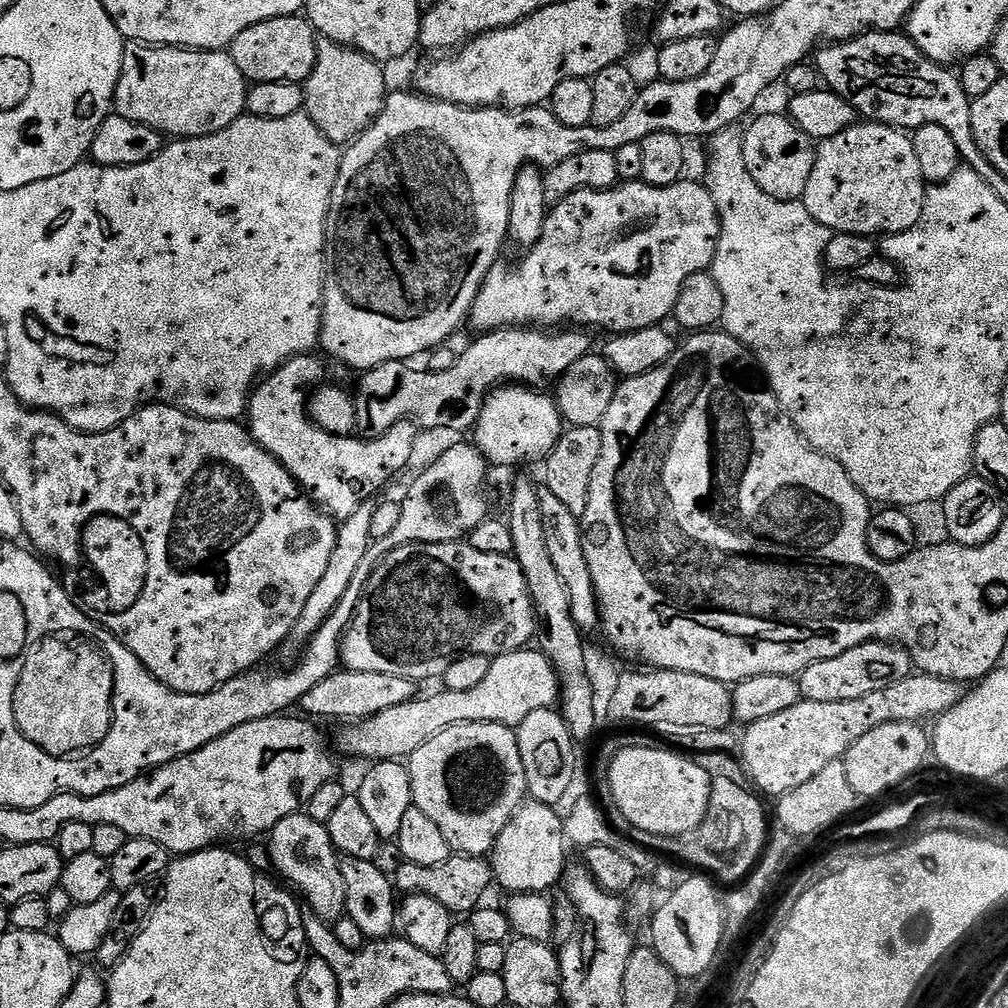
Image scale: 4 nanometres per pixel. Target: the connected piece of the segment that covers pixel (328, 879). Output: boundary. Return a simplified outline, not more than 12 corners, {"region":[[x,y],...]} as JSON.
{"region":[[307,814],[272,827],[271,867],[323,920],[345,915],[341,857]]}

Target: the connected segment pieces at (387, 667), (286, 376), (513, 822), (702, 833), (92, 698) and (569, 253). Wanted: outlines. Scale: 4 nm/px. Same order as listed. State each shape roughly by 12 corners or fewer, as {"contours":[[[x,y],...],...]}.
{"contours":[[[403,544],[340,663],[417,682],[529,647],[515,556]],[[294,356],[248,398],[257,444],[341,521],[411,462],[417,429],[317,428],[325,361]],[[529,799],[506,822],[490,863],[505,893],[561,883],[564,822]],[[712,778],[693,832],[631,839],[727,886],[764,855],[768,820],[755,791]],[[95,640],[28,645],[18,730],[47,756],[112,728],[114,670]],[[703,183],[551,205],[476,330],[665,323],[711,269]]]}

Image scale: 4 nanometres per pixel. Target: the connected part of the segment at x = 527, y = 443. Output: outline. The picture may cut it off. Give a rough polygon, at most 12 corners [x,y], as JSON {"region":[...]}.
{"region":[[497,386],[474,443],[489,465],[543,461],[566,425],[551,395]]}

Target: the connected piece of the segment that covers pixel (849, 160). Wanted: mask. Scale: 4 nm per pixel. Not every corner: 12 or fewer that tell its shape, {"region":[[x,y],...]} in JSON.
{"region":[[857,122],[819,141],[802,202],[834,234],[922,218],[911,135]]}

